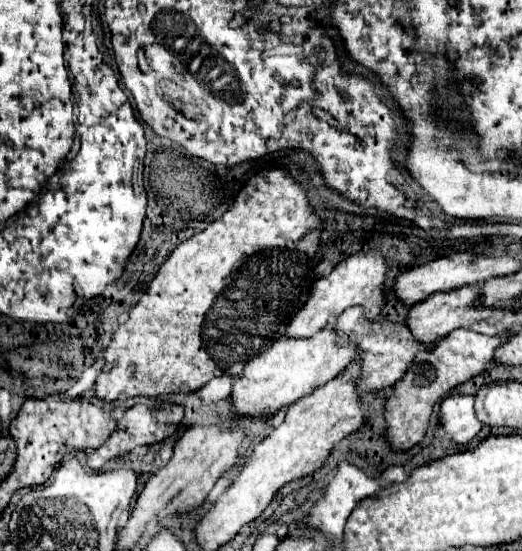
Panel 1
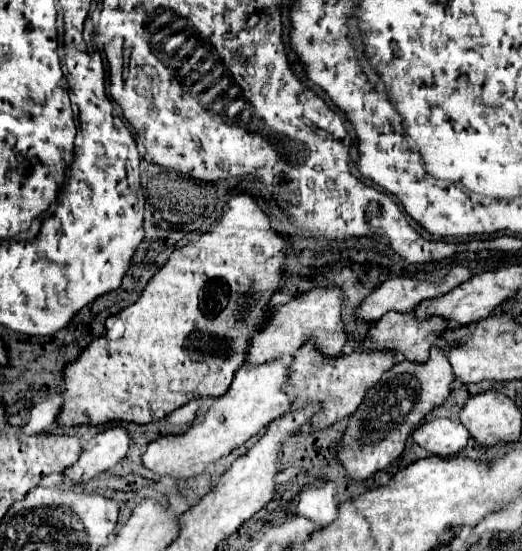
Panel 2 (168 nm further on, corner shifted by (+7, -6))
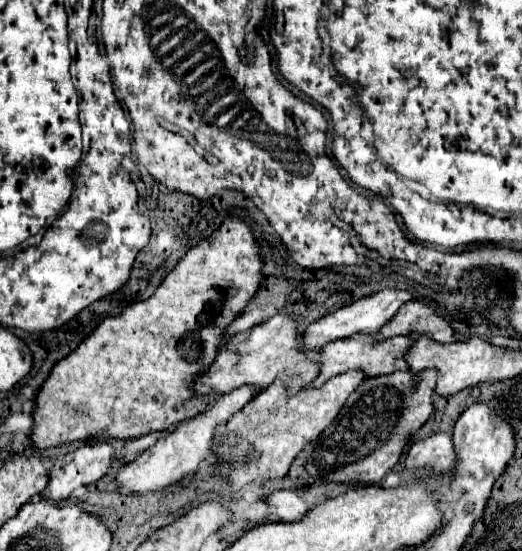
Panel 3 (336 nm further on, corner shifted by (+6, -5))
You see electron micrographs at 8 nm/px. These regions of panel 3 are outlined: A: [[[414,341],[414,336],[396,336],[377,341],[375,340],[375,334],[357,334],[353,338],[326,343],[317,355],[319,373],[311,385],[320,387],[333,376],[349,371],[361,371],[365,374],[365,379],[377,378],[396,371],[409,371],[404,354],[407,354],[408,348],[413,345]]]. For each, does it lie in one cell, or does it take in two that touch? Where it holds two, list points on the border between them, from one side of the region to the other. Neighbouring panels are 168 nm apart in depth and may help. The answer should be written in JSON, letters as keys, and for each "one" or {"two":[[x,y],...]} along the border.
{"A":"one"}

